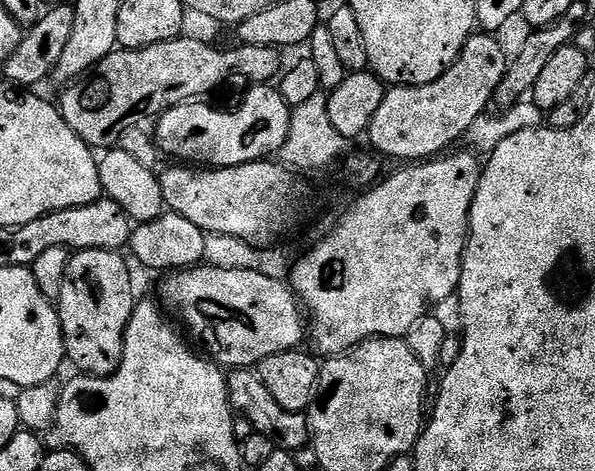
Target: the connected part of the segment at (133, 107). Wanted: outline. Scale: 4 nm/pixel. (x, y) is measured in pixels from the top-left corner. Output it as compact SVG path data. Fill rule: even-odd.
M187 36L150 44L141 50L117 48L96 65L94 72L63 87L58 109L66 124L70 124L85 144L93 148L112 148L128 128L142 120L139 118L155 119L183 102L203 99L208 96L204 94L227 82L248 82L249 87L271 83L282 70L280 54L275 46L258 48L233 44L229 50L223 50L200 38Z

